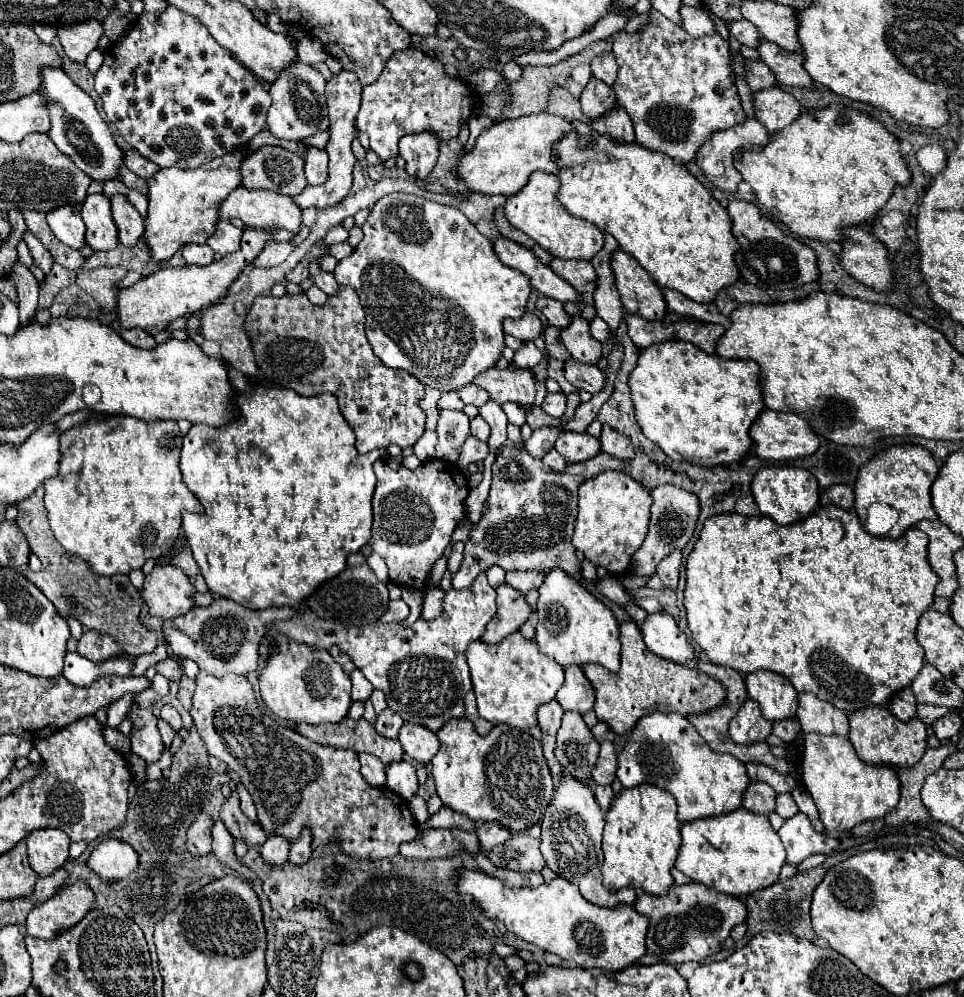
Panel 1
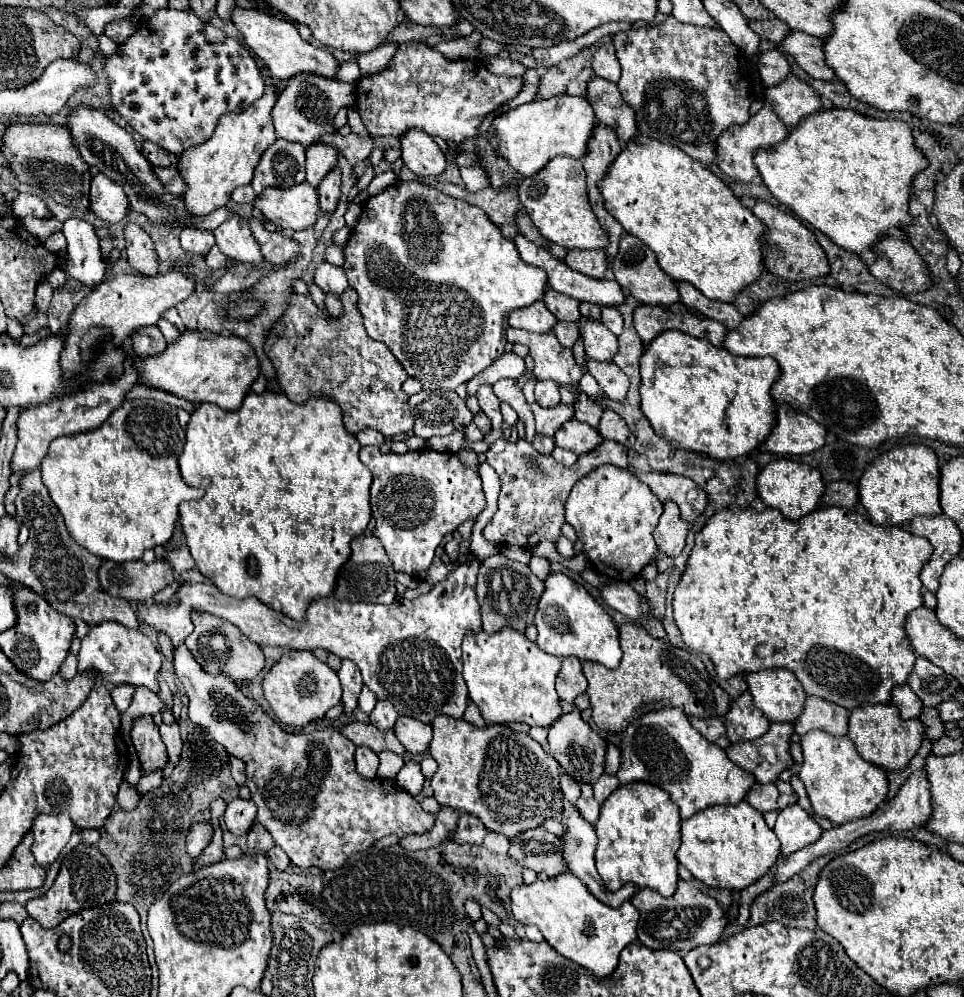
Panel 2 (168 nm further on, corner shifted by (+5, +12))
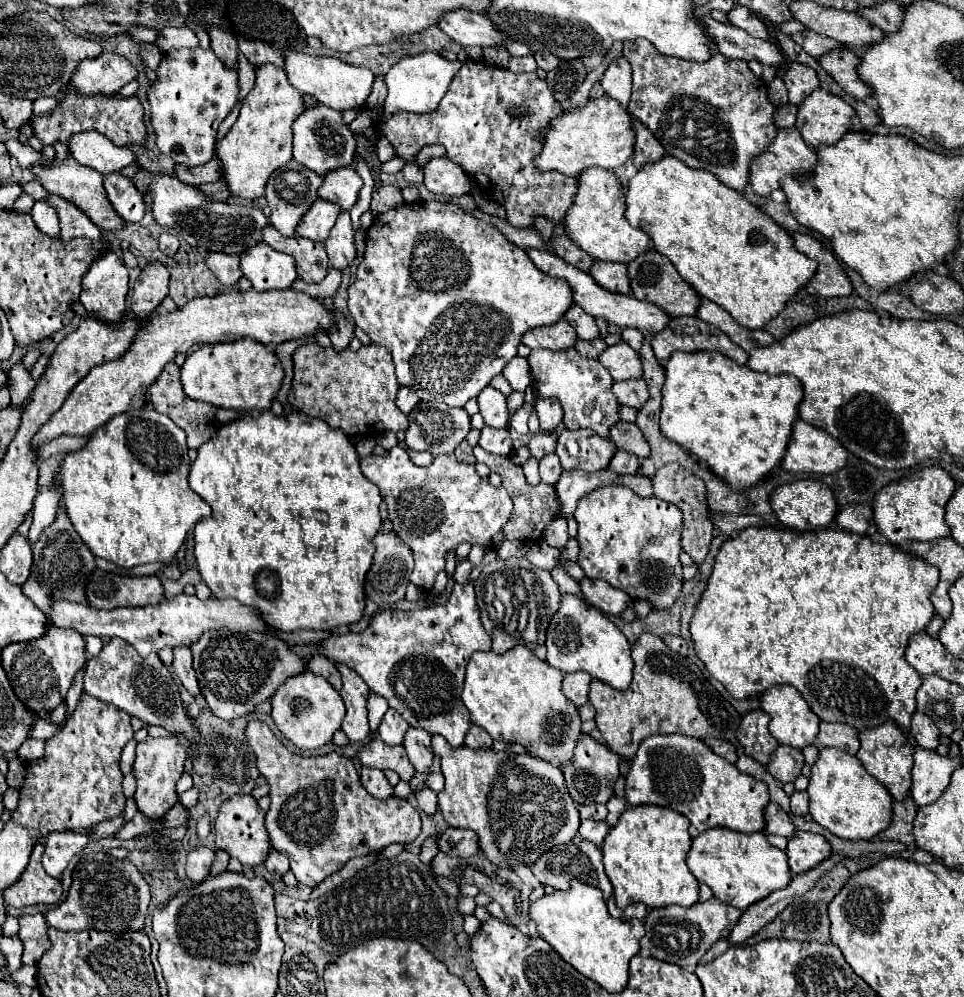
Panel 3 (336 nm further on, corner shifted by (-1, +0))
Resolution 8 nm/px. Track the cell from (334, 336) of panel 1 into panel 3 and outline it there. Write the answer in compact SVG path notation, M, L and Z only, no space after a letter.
M304 344L294 352L294 380L288 402L308 416L324 420L332 428L340 428L346 434L382 434L384 430L406 430L408 418L396 406L396 392L400 390L394 374L392 356L384 346L370 344L358 352L336 352L334 348L322 348L320 344Z

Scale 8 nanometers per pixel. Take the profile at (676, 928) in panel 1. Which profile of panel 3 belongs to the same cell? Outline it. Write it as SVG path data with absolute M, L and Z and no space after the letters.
M710 898L708 902L698 902L690 908L668 906L668 908L650 910L644 920L646 934L640 940L640 946L642 946L640 954L652 956L668 964L678 964L686 970L694 970L698 960L714 946L714 942L728 936L728 932L736 926L740 916L742 916L742 910L726 906L716 898Z

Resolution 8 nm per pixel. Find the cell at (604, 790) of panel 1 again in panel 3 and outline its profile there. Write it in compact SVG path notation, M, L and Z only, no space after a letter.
M582 820L578 834L582 840L588 840L588 842L600 846L608 834L608 826L606 826L606 822L600 822L600 820Z

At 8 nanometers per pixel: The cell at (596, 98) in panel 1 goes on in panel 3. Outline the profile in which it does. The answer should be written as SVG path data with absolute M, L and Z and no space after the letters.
M636 120L634 126L636 126L636 146L634 146L634 156L632 156L634 166L642 168L650 162L656 162L656 160L664 158L666 150L652 136L652 132L648 132L648 128L644 128L644 124L640 124L640 120Z

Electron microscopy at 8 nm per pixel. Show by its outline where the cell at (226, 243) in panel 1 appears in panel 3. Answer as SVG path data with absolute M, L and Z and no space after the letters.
M260 242L244 252L240 256L240 268L252 286L262 292L290 288L298 280L294 258L284 252L276 252L266 242Z

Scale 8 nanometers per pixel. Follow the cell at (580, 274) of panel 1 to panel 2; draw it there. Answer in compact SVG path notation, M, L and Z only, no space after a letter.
M568 250L564 262L568 268L574 268L590 278L604 278L608 274L604 250Z

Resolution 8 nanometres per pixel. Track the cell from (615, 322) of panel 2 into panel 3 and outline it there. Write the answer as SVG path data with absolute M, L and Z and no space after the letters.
M624 328L624 330L622 330L622 340L624 340L626 344L630 344L634 350L640 350L644 336L642 336L642 332L640 332L640 330L634 330L634 328Z

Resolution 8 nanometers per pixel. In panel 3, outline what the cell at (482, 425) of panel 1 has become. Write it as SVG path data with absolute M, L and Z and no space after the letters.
M484 426L482 428L482 434L480 434L480 446L486 452L490 452L490 454L510 456L510 452L512 452L510 432L506 428L490 428L490 426Z

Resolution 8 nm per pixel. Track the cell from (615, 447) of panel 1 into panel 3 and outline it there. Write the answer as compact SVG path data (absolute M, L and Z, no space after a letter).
M630 422L614 424L610 430L610 438L618 450L636 454L638 458L650 456L650 446L648 446L644 434L640 434L640 428L636 424L630 424Z

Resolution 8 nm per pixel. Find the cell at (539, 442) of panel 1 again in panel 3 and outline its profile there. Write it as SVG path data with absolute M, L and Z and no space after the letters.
M548 454L540 460L540 476L542 476L544 484L554 486L558 482L560 474L562 474L562 468L560 468L560 462L558 462L556 454Z

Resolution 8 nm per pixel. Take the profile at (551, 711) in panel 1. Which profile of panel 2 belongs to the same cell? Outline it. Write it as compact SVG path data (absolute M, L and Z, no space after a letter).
M560 768L560 788L564 792L564 800L570 800L570 802L578 800L578 796L580 796L580 784L574 778L566 776L562 772L562 768Z

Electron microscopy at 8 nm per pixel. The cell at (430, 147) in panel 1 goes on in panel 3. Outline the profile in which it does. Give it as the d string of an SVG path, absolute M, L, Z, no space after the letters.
M432 158L424 166L424 184L432 194L440 196L464 196L472 190L468 174L448 158Z

